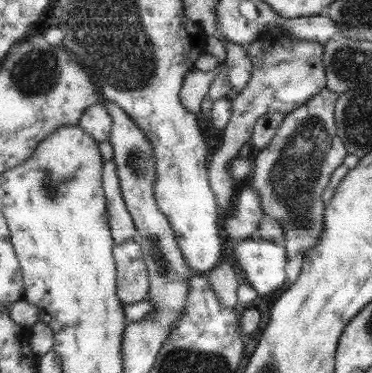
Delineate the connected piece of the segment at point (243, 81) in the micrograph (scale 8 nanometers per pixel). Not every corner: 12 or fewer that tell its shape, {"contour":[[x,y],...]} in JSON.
{"contour":[[224,42],[228,83],[242,91],[252,77],[245,45]]}

